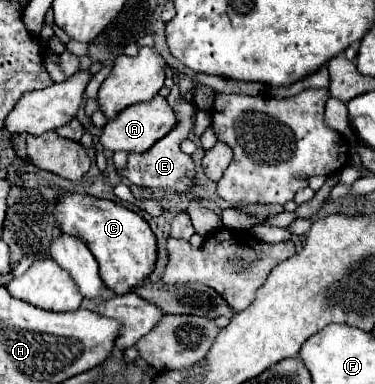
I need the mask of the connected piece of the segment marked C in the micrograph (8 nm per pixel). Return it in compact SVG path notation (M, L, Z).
M62 193L54 207L54 219L60 233L76 235L86 243L100 265L102 281L118 295L140 285L152 273L156 263L156 237L138 213L120 203L82 193Z

